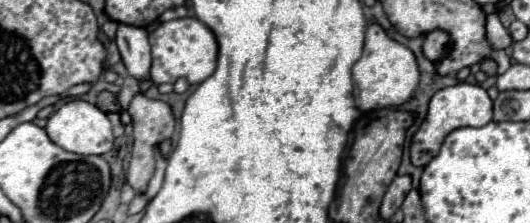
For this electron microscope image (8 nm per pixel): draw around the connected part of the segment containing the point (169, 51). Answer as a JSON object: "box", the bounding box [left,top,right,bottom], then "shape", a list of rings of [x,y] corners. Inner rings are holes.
{"box":[151,16,217,84],"shape":[[[187,16],[171,22],[161,22],[151,34],[151,54],[153,54],[153,64],[151,64],[151,80],[155,84],[163,82],[175,82],[177,78],[187,78],[189,84],[201,84],[205,76],[213,74],[213,68],[217,64],[217,40],[205,24],[201,24],[197,18]]]}

